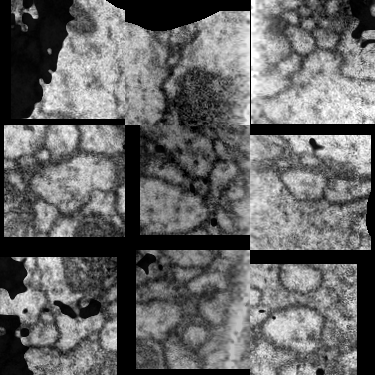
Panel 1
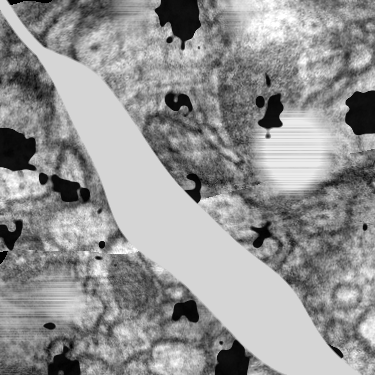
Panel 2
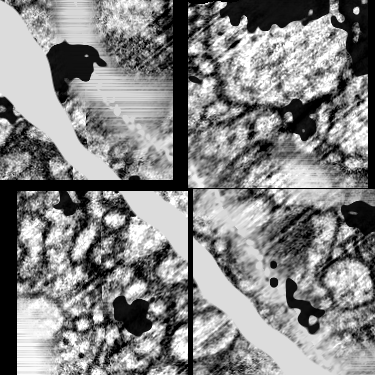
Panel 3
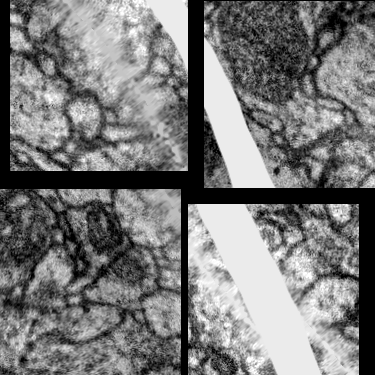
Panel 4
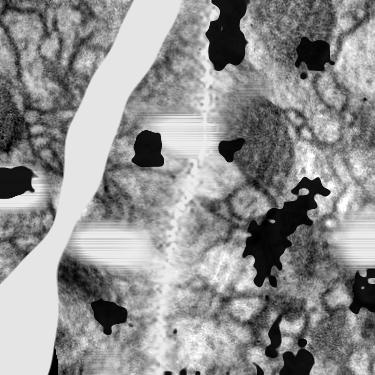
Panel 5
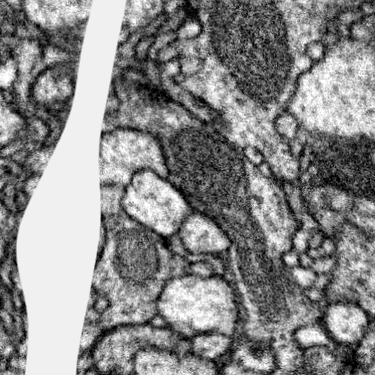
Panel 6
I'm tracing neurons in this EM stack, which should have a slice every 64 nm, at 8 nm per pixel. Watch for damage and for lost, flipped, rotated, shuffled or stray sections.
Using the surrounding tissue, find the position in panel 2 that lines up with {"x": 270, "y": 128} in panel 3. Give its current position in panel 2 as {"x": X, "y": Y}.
{"x": 153, "y": 135}

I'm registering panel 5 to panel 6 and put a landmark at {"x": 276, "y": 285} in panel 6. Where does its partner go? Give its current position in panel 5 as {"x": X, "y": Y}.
{"x": 314, "y": 248}

